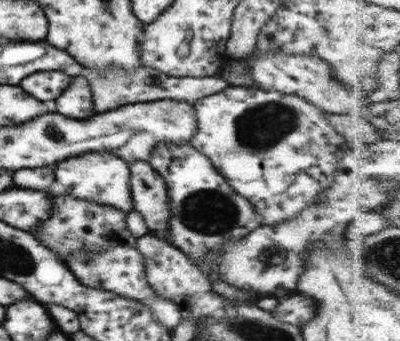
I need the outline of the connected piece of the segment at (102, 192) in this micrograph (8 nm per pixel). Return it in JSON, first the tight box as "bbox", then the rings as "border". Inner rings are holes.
{"bbox":[53,152,134,213],"border":[[[111,152],[87,153],[85,156],[57,162],[53,167],[53,173],[55,181],[65,187],[65,194],[73,198],[112,206],[125,213],[134,209],[131,199],[130,167],[127,162]]]}

